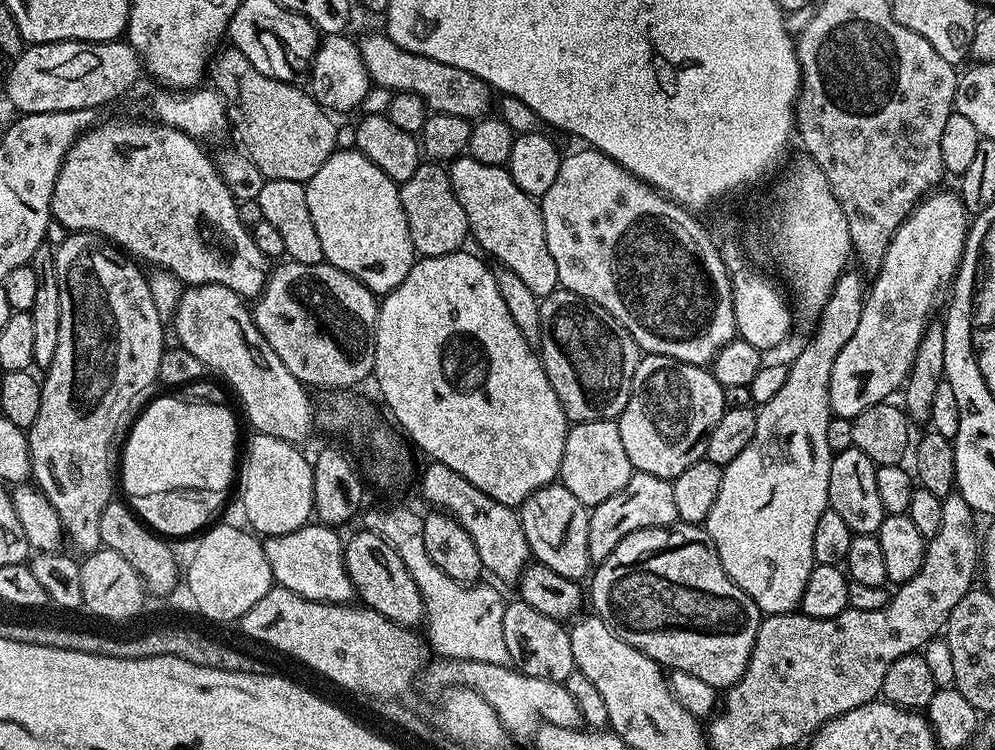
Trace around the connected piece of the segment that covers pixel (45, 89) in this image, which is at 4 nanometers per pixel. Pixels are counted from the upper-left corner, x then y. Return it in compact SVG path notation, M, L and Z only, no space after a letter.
M123 39L109 40L102 44L95 44L89 40L59 40L49 44L28 44L6 73L8 100L20 114L69 112L83 108L100 110L103 109L103 104L108 104L111 100L118 99L123 92L130 91L135 86L140 72L142 76L140 55Z

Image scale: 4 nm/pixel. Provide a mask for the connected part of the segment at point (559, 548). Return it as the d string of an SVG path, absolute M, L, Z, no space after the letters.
M559 482L547 484L545 488L534 490L523 504L518 508L520 521L522 522L522 530L526 534L526 542L531 559L542 566L550 566L550 570L554 570L554 574L562 574L562 578L570 578L571 580L580 582L589 575L590 569L593 567L594 561L590 558L590 515L589 509L582 502L578 502L578 498L574 498L574 494L570 494L570 490L566 490L564 485Z

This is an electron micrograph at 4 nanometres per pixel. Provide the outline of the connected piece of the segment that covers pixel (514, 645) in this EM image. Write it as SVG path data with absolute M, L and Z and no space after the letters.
M513 600L513 604L512 601L505 603L502 614L502 630L506 633L506 650L510 650L512 664L534 678L546 678L559 684L567 682L570 674L577 671L574 650L570 650L568 628L561 621L538 614L538 610L525 600Z

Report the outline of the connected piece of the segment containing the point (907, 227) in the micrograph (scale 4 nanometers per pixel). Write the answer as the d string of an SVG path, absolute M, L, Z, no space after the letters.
M933 191L917 204L916 209L898 226L894 238L890 238L890 246L886 246L886 254L882 258L882 266L871 277L862 306L862 319L858 321L858 330L842 350L838 350L838 358L834 358L834 366L830 370L828 383L828 401L832 407L833 417L851 420L853 416L862 414L875 404L883 404L901 391L910 370L914 366L914 354L918 354L918 342L922 342L924 333L929 331L928 319L936 308L936 295L953 283L956 271L960 268L960 260L964 257L964 239L970 227L969 213L964 210L964 203L955 191Z

